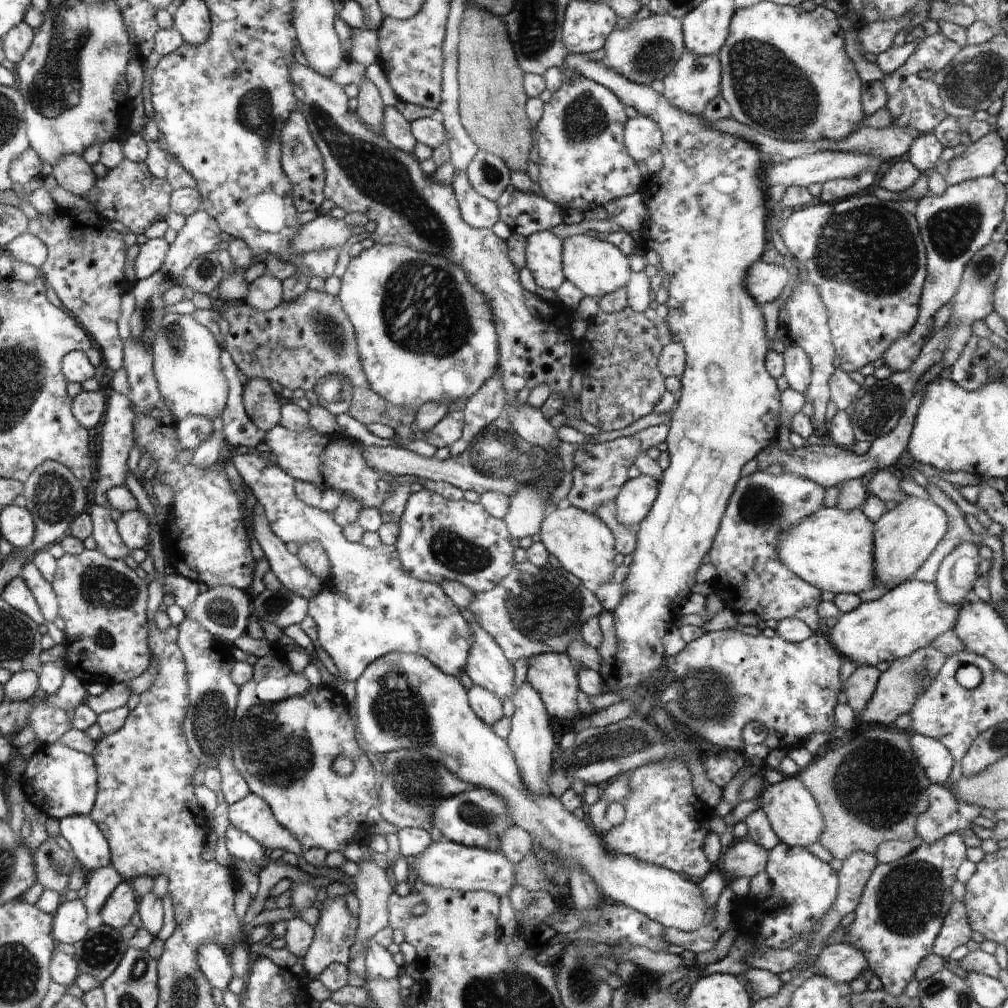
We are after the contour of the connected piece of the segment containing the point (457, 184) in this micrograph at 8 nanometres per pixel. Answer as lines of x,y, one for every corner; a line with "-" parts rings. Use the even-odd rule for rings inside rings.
465,170
456,171
452,181
461,216
474,228
491,229
499,221
499,210
494,201
478,194
470,184

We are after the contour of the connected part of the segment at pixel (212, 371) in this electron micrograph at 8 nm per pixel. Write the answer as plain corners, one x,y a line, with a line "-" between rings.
166,313
150,349
153,352
153,368
161,395
178,422
190,415
200,415
212,422
216,418
221,418
222,411
226,408
228,381
220,365
220,348
205,326
202,326
192,315

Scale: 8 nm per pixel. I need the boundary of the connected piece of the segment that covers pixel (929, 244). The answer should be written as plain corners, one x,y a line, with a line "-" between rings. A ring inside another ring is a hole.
994,174
985,177
967,180
957,185
948,185
946,191
942,195
930,194
918,200
916,213
918,224
920,224
921,237
927,252
927,275
921,292
921,314
918,316
917,322
908,332
908,335
901,336
894,344
885,352
884,365
887,365
892,373
906,372
913,366
917,360
917,356
921,354
924,343
933,334
933,322
935,314
946,303
950,303
952,297
957,293
961,283
961,278
966,265
971,258
983,246
992,241
992,234
1005,222
1004,205
1006,202
1005,184
1001,183
994,177

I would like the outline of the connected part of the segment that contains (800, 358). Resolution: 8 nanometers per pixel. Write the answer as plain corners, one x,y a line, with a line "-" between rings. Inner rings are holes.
790,344
783,352
784,378
789,387
804,394
811,381
811,362
808,354
798,345

